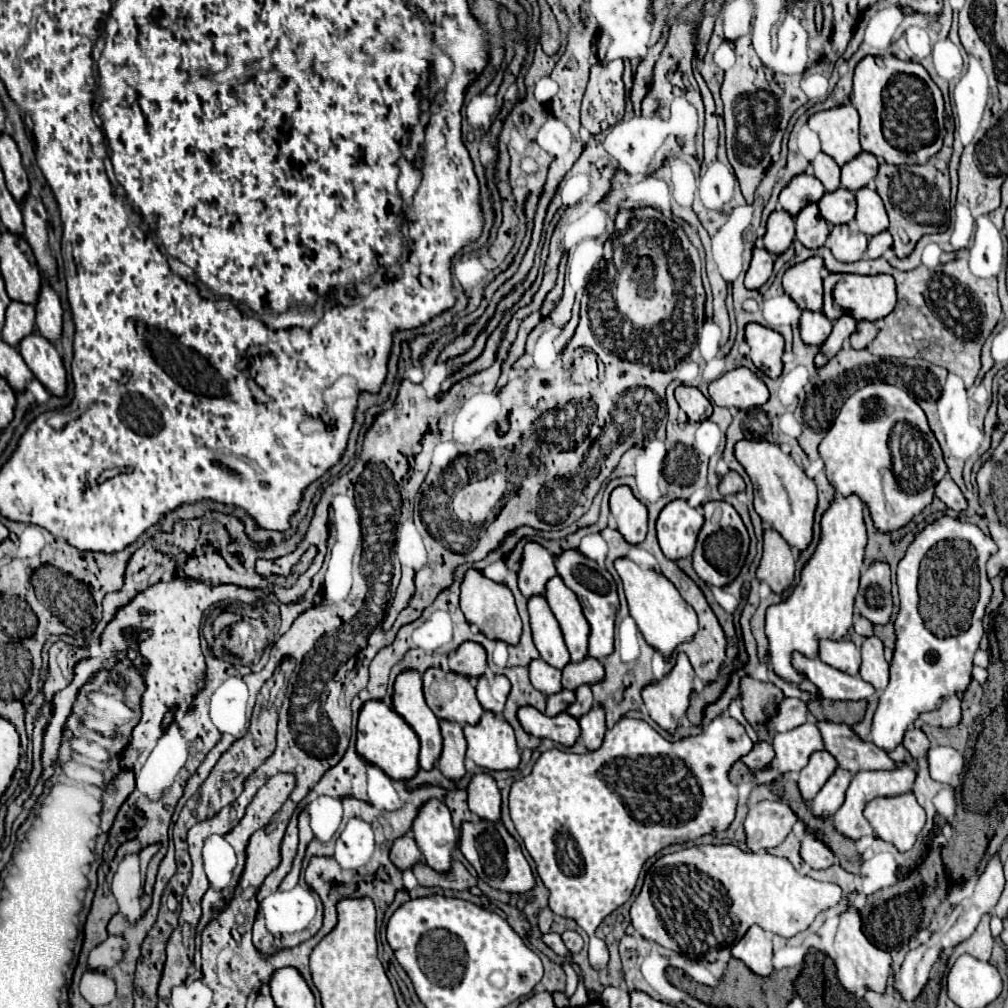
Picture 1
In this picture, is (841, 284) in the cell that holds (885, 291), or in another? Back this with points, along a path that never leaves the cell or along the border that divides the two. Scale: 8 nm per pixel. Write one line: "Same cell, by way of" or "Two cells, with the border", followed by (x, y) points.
Same cell, by way of (850, 298)

